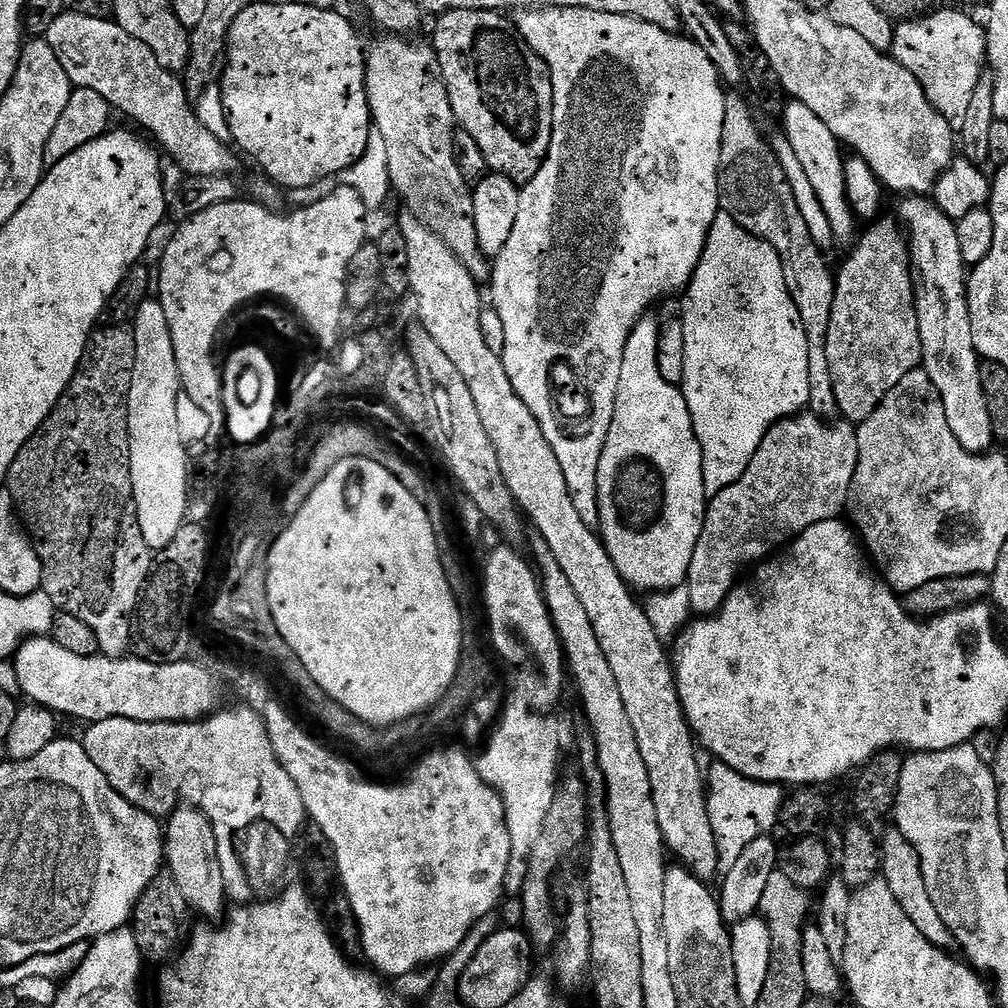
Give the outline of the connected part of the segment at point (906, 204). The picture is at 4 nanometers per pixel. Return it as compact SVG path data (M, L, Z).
M905 195L901 200L904 201L900 204L898 220L906 229L908 241L908 263L912 270L916 317L924 355L922 370L928 375L930 382L934 382L934 386L942 398L942 406L946 410L946 422L950 422L950 430L954 434L954 438L958 438L958 442L966 451L983 454L993 447L994 433L990 422L990 410L986 406L986 394L982 394L982 378L980 377L982 360L976 355L972 337L966 265L962 258L962 250L958 247L956 221L951 220L942 209L936 207L931 199L924 196Z

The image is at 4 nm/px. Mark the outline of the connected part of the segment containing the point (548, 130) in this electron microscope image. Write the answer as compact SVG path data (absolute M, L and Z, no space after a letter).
M454 10L443 13L430 43L436 50L440 73L450 94L457 125L482 150L495 175L523 186L538 174L552 137L552 79L543 60L520 39L507 15L486 10Z

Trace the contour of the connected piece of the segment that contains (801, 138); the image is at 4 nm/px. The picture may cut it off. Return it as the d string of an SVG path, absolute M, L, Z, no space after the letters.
M789 99L783 105L783 116L784 131L782 131L782 136L790 142L794 155L798 157L798 162L806 174L806 179L809 180L810 186L814 186L814 194L818 194L818 202L822 204L822 210L826 212L826 218L830 220L830 230L833 237L837 241L848 239L851 241L857 235L857 221L852 215L852 209L848 207L848 199L844 189L846 156L842 151L840 141L836 139L834 134L830 134L826 122L822 122L822 118L818 118L818 114L814 114L814 110L810 110L802 102Z

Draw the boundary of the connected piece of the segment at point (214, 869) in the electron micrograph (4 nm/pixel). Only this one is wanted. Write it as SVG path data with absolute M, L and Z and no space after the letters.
M180 806L166 820L164 832L164 859L167 871L172 873L174 882L182 890L189 909L201 912L205 921L216 922L225 915L224 908L224 864L220 861L221 841L214 838L212 823L204 813L191 807Z

